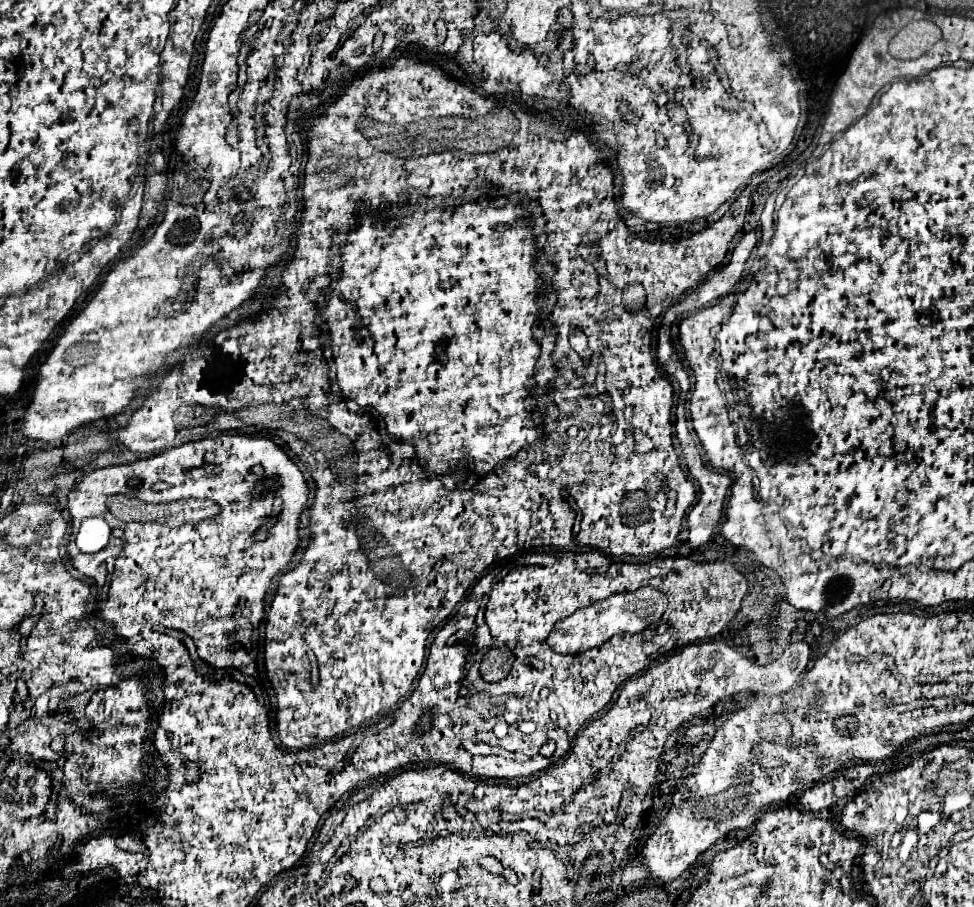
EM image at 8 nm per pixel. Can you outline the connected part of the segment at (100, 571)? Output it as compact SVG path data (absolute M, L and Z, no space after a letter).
M105 546L103 550L95 552L95 554L83 554L83 552L69 552L69 554L73 560L73 566L83 576L93 578L101 590L107 580L107 558L111 558L115 554L115 548L117 546Z

